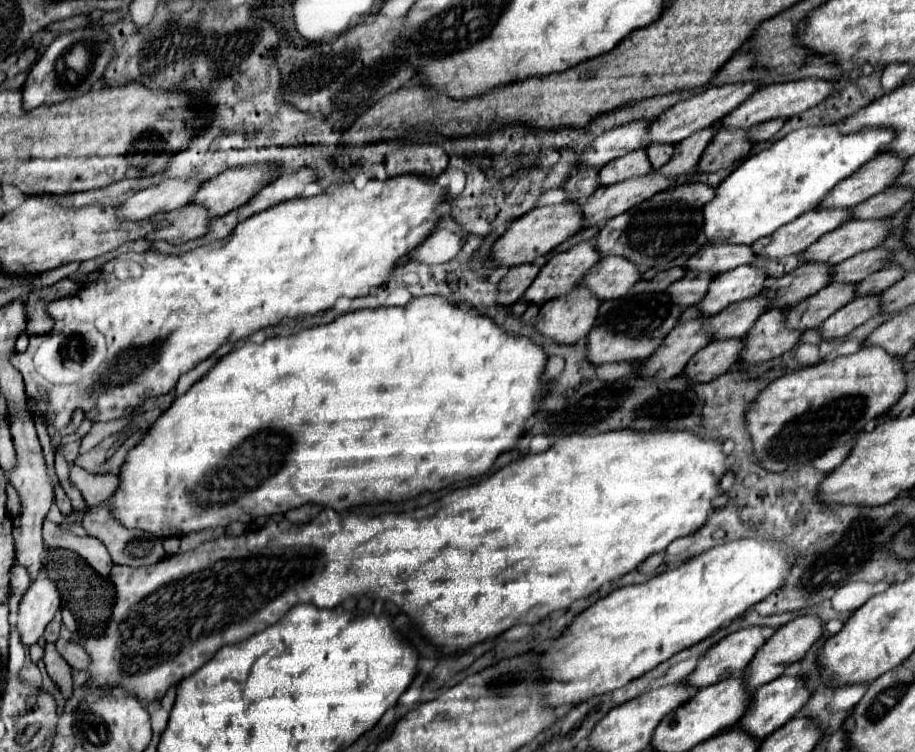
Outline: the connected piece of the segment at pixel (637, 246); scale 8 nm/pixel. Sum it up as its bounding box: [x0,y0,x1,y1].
[596,183,714,267]

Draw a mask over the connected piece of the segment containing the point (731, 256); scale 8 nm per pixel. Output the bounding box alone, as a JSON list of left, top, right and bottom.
[684,245,754,275]

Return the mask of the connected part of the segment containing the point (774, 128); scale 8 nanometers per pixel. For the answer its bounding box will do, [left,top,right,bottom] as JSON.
[748,119,784,143]

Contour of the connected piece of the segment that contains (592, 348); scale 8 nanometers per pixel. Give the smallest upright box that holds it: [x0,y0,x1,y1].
[586,293,680,365]

